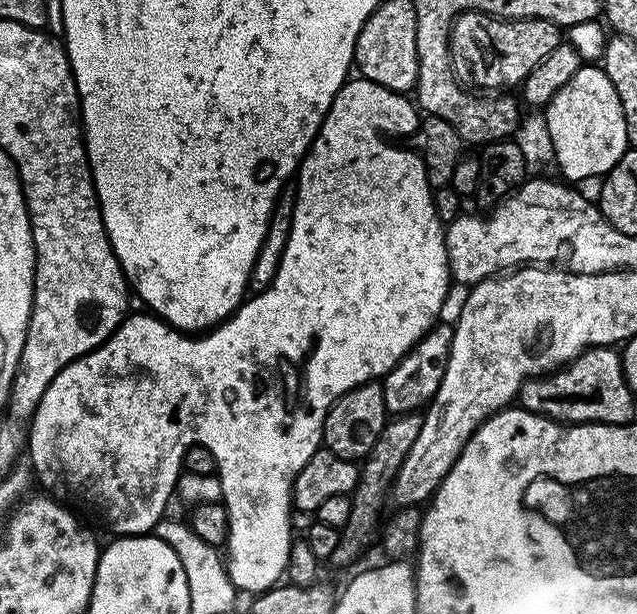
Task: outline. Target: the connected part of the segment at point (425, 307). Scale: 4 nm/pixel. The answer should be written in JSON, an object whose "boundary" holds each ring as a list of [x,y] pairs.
{"boundary":[[[360,77],[350,78],[344,83],[331,109],[325,114],[321,128],[317,130],[313,146],[305,152],[296,172],[297,204],[293,210],[291,233],[287,237],[279,269],[269,286],[246,298],[225,322],[218,323],[204,333],[179,331],[152,313],[130,314],[121,320],[120,327],[101,346],[68,363],[54,377],[51,385],[47,385],[27,427],[27,455],[29,451],[33,471],[37,474],[38,481],[45,486],[42,488],[62,500],[78,499],[85,503],[86,509],[91,514],[98,515],[103,522],[110,523],[117,530],[118,536],[148,535],[166,514],[165,502],[174,498],[177,480],[183,471],[185,448],[198,446],[211,449],[217,462],[216,474],[219,476],[219,490],[221,489],[222,495],[220,498],[229,514],[229,539],[224,545],[223,555],[227,560],[230,581],[241,593],[260,593],[278,586],[289,566],[289,554],[295,538],[293,478],[322,446],[321,430],[331,405],[340,395],[355,389],[360,383],[371,383],[384,377],[438,322],[440,315],[437,314],[445,303],[445,294],[451,288],[445,227],[435,213],[433,191],[425,172],[425,160],[418,152],[416,155],[413,151],[405,151],[409,147],[405,135],[412,131],[414,134],[418,127],[418,108],[414,100],[402,92],[392,91],[375,81]]]}

